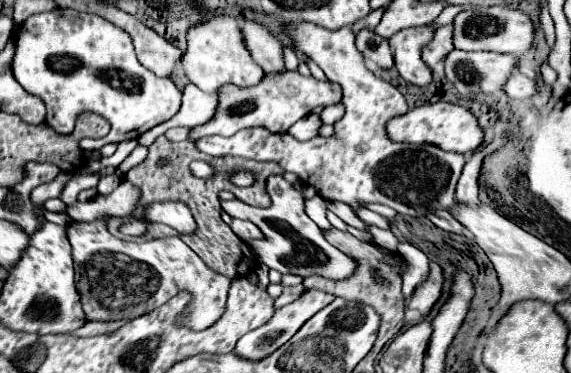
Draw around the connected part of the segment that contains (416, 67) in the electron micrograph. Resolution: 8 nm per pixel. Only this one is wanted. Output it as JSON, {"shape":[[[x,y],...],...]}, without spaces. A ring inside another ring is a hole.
{"shape":[[[424,25],[424,27],[400,29],[388,39],[390,49],[394,53],[394,67],[408,83],[424,87],[432,81],[430,69],[420,57],[422,47],[426,47],[426,43],[432,41],[432,37],[434,37],[434,27]]]}

